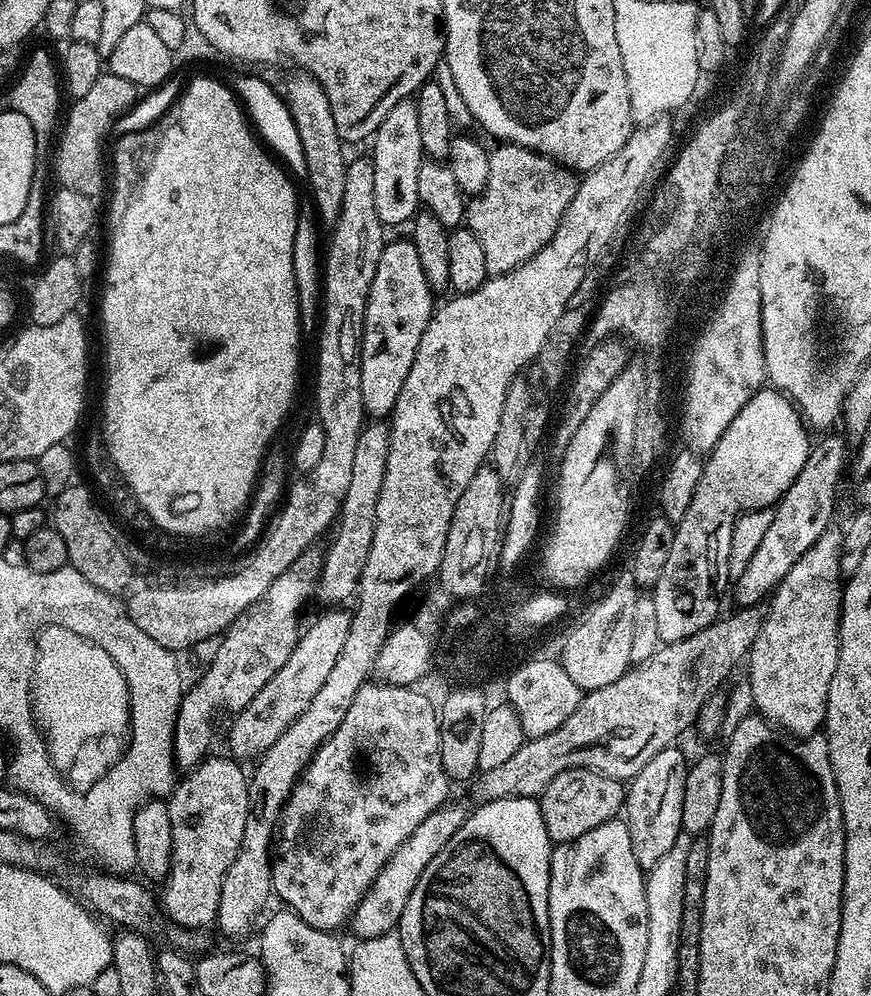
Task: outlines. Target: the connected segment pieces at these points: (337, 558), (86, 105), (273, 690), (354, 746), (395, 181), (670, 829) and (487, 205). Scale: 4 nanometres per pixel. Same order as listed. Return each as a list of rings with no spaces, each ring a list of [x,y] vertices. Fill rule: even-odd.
[[[376,422],[373,428],[365,431],[354,446],[354,471],[350,473],[350,490],[346,490],[346,498],[342,509],[344,525],[340,528],[340,537],[332,544],[332,549],[323,555],[318,581],[318,596],[329,600],[329,605],[336,606],[339,600],[347,596],[357,595],[362,570],[366,566],[366,558],[370,554],[370,546],[374,542],[374,526],[376,525],[376,507],[382,490],[382,478],[386,478],[386,458],[390,450],[388,437],[389,425]]]
[[[105,71],[94,82],[94,87],[87,94],[75,97],[71,101],[72,109],[67,109],[66,115],[62,120],[62,127],[58,132],[58,144],[60,149],[54,152],[54,176],[60,179],[59,183],[70,190],[78,190],[78,194],[99,197],[99,192],[106,188],[106,176],[104,180],[104,139],[112,132],[112,127],[116,124],[119,116],[124,116],[136,104],[136,99],[142,96],[141,89],[137,88],[134,82],[129,82],[126,78],[118,78],[110,71]]]
[[[328,610],[325,616],[320,616],[313,622],[312,628],[303,629],[300,641],[294,646],[290,658],[286,658],[286,666],[278,670],[254,694],[254,698],[245,708],[239,709],[236,721],[232,724],[232,733],[228,736],[227,751],[233,757],[252,756],[258,758],[288,729],[293,722],[300,717],[314,702],[314,694],[322,690],[322,682],[334,670],[334,662],[338,662],[338,656],[344,652],[347,635],[350,634],[352,617],[348,612],[336,612],[340,610]]]
[[[387,682],[365,683],[357,690],[348,713],[344,715],[344,721],[340,728],[323,746],[312,756],[308,767],[304,769],[304,775],[296,782],[288,803],[284,805],[284,811],[280,818],[278,839],[274,844],[272,857],[272,892],[280,895],[281,905],[287,906],[291,911],[310,926],[314,926],[323,932],[335,931],[343,921],[344,923],[355,912],[357,905],[364,896],[364,890],[371,886],[373,878],[380,872],[380,868],[392,857],[394,850],[414,834],[415,828],[408,821],[408,812],[428,812],[428,808],[440,808],[449,799],[448,787],[450,781],[444,773],[444,767],[440,761],[440,714],[433,697],[424,692],[419,692],[419,687],[406,684],[389,684]]]
[[[404,99],[382,118],[376,135],[371,137],[372,152],[370,159],[374,166],[374,206],[378,210],[381,224],[407,225],[417,215],[421,207],[418,198],[418,170],[426,159],[422,146],[422,130],[418,126],[416,100]],[[408,220],[408,221],[407,221]]]
[[[679,747],[663,748],[652,760],[643,761],[639,765],[640,773],[627,785],[622,805],[622,819],[626,830],[630,830],[630,846],[634,850],[634,858],[642,869],[653,868],[670,854],[670,850],[677,847],[679,836],[682,836],[682,794],[686,794],[686,774],[690,764],[680,753]]]
[[[501,143],[491,149],[490,178],[479,198],[466,208],[466,224],[482,242],[489,277],[501,276],[527,263],[552,241],[576,194],[577,173],[542,152]]]

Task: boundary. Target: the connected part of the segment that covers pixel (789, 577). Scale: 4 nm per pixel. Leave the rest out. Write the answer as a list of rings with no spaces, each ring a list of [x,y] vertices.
[[[829,527],[789,570],[771,597],[772,605],[767,605],[764,625],[752,650],[746,657],[748,680],[755,711],[777,729],[789,732],[795,738],[817,735],[824,723],[828,709],[828,691],[838,666],[840,653],[840,610],[842,607],[842,573],[840,553],[844,550],[844,532]]]

